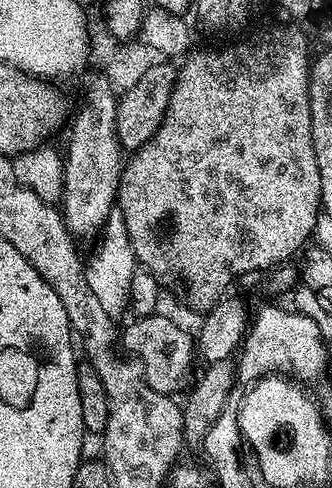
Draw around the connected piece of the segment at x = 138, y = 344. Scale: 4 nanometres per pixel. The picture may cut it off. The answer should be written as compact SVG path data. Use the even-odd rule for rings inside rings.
M152 314L132 319L132 324L127 329L122 329L122 351L128 357L134 358L143 370L143 377L153 390L175 394L183 384L183 379L191 372L191 367L197 361L197 344L179 324L174 324L167 316ZM127 351L127 352L126 352Z

